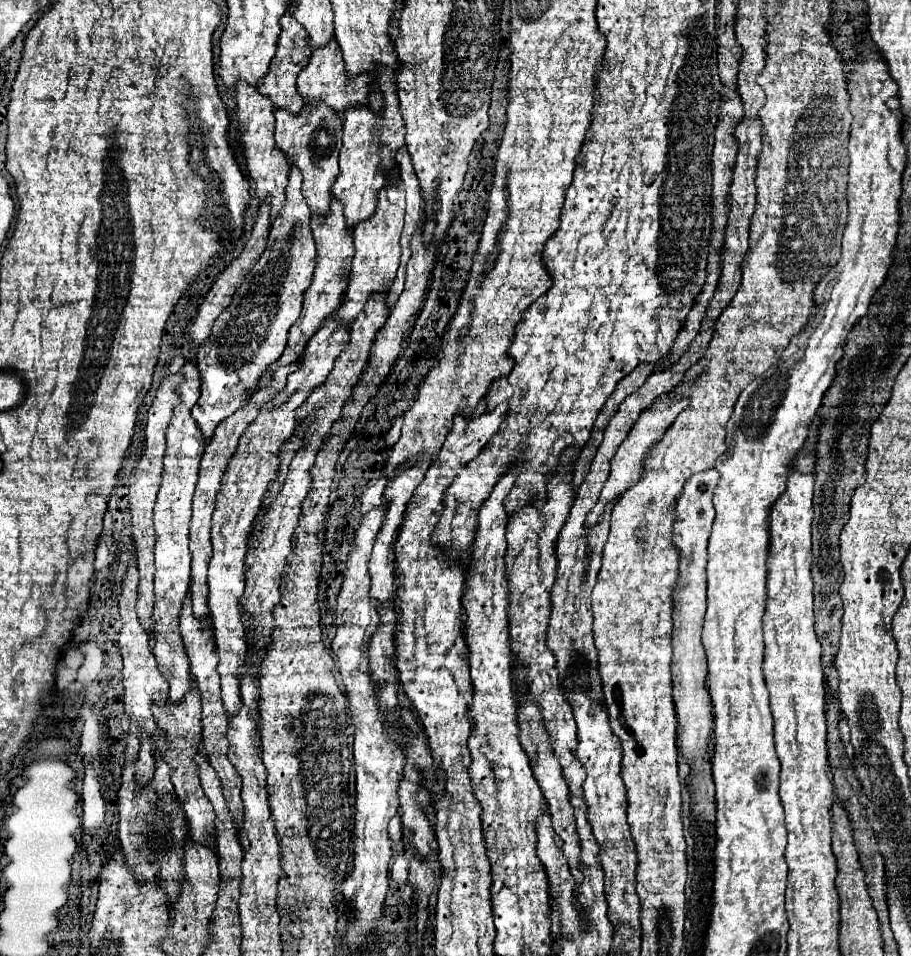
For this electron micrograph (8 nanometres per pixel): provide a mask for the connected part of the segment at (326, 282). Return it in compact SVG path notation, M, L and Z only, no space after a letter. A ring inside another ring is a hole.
M335 197L331 199L331 207L327 211L327 215L319 215L317 211L311 215L311 231L313 231L313 237L315 237L315 243L317 243L317 267L315 267L315 275L313 275L313 283L311 287L307 289L305 293L305 301L303 301L303 311L301 311L301 317L297 319L297 323L291 327L289 331L289 343L283 351L283 355L269 365L269 369L265 371L265 375L259 379L259 385L257 389L263 389L273 371L281 365L287 365L287 363L293 363L305 349L307 341L315 335L315 331L319 329L321 321L331 313L335 311L335 307L339 307L341 303L341 295L343 291L347 289L347 279L349 279L349 273L351 273L351 259L355 255L355 249L353 249L353 243L351 243L351 227L347 227L345 223L345 215L343 215L343 203L339 203Z

